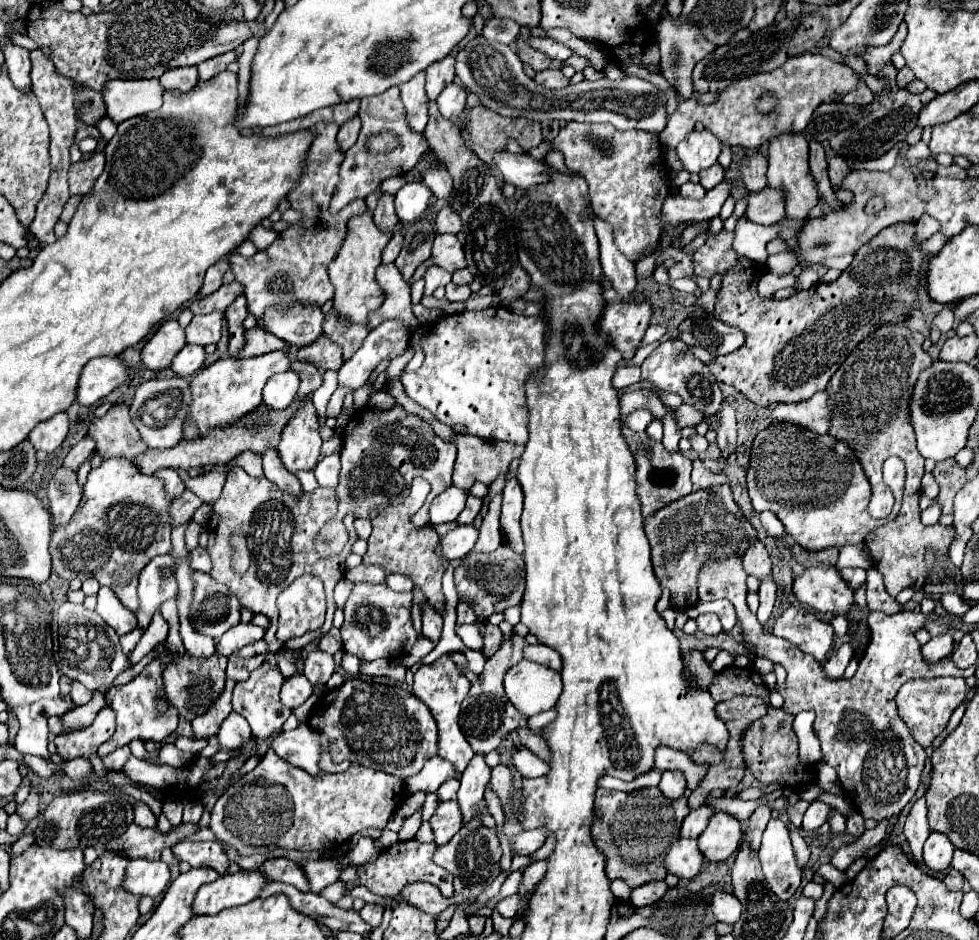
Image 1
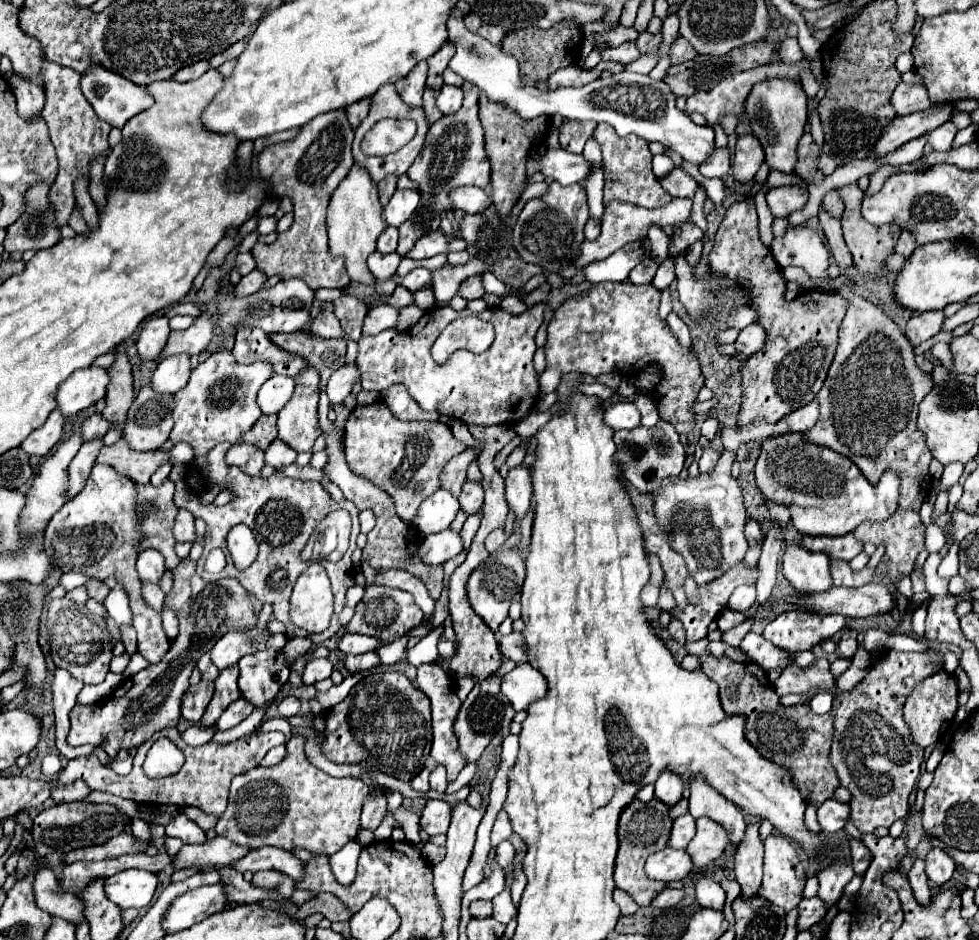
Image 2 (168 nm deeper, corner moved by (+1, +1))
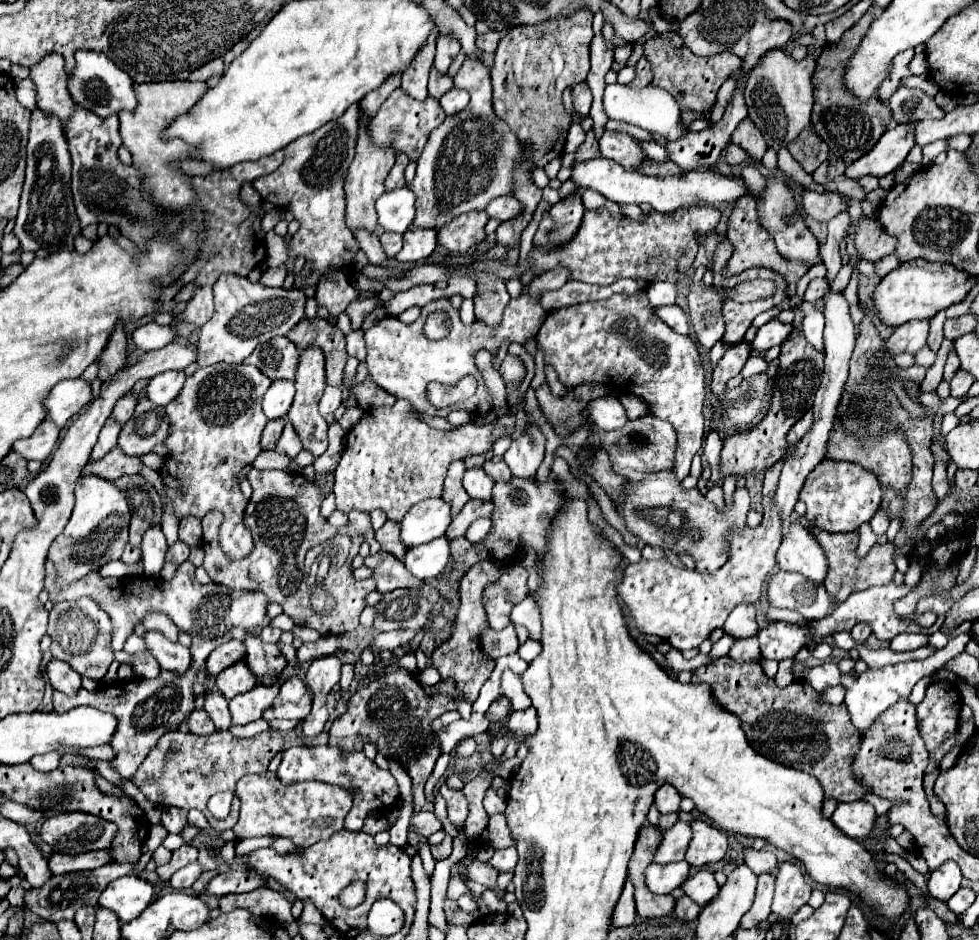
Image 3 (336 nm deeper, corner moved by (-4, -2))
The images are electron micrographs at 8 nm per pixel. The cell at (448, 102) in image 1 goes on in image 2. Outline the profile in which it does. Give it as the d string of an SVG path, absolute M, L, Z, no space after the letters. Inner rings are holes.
M443 85L441 91L439 91L439 97L437 97L437 107L443 115L451 115L455 113L463 103L463 91L461 87L455 87L455 85Z

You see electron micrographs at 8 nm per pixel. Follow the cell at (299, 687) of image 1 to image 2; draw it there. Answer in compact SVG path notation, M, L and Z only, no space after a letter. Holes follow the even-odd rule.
M287 695L281 703L279 703L279 715L281 717L293 717L299 713L299 707L301 707L301 701L295 697L295 695Z

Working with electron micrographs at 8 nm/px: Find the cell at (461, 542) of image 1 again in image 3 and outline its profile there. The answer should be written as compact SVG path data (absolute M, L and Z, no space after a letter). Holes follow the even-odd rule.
M436 538L434 542L416 546L416 548L408 548L406 556L404 556L404 566L422 582L436 578L442 574L442 570L446 570L448 562L450 562L450 546L448 546L448 538Z

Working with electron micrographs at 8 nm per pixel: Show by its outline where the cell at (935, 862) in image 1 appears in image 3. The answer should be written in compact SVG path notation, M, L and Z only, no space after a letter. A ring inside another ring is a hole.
M946 862L944 866L940 866L930 874L928 890L934 898L948 902L958 892L960 882L962 882L962 874L958 866L954 866L954 862Z

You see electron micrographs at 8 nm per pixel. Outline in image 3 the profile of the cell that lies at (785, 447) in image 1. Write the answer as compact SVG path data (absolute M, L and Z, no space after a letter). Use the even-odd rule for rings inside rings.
M822 460L806 478L800 492L806 504L806 518L826 532L854 532L864 522L870 522L882 502L882 486L866 468L850 462Z

